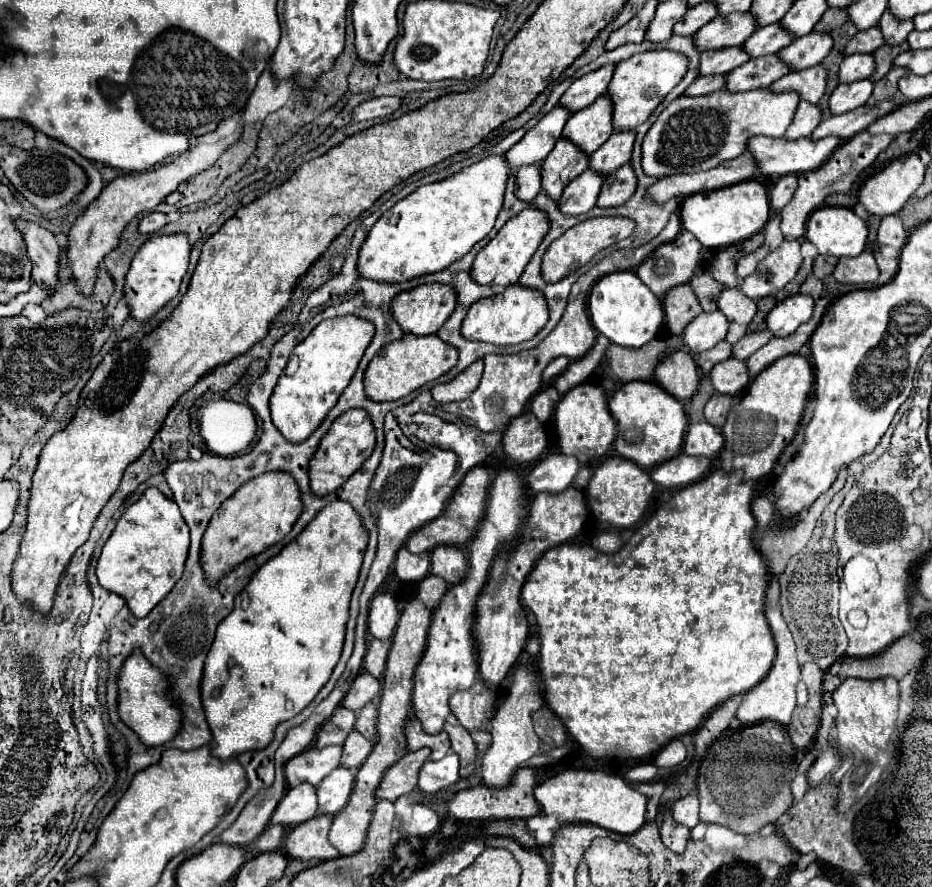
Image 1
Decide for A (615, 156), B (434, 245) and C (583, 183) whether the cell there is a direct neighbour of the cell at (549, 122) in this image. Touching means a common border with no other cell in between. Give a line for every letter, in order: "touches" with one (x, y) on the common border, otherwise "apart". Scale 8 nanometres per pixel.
A: apart
B: touches (506, 164)
C: apart

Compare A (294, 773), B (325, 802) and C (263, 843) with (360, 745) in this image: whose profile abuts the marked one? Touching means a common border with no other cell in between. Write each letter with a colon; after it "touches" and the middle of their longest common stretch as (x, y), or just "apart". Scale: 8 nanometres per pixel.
A: touches (340, 755)
B: touches (348, 768)
C: apart

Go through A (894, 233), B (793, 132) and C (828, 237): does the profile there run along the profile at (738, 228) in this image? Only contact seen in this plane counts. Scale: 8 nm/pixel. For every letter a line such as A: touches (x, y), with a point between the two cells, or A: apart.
A: apart
B: apart
C: apart

